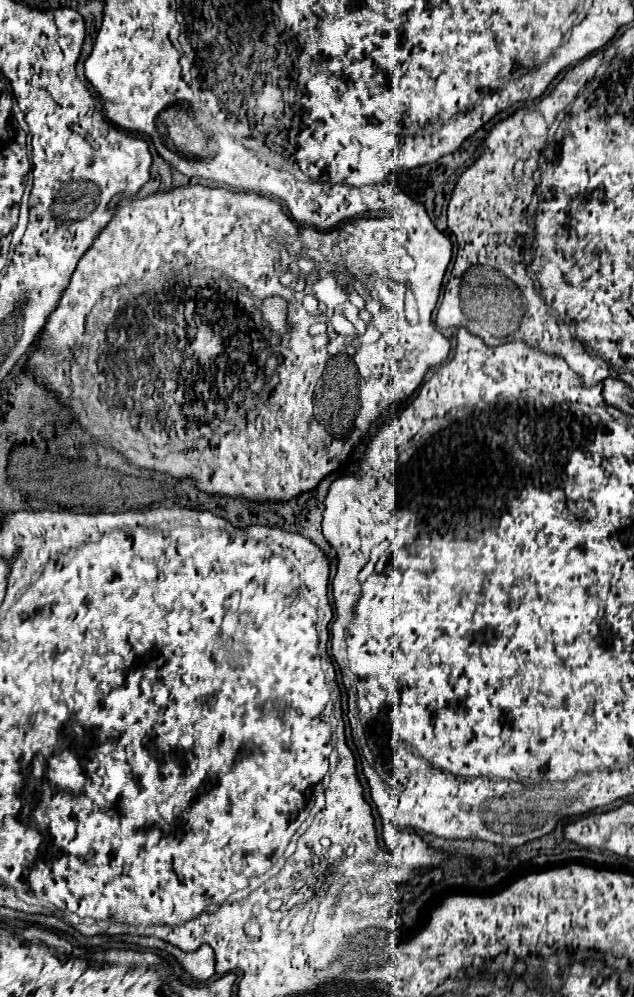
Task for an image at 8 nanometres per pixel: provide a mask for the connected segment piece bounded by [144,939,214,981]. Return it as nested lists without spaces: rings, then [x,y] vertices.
[[[152,939],[152,943],[144,943],[144,949],[158,949],[174,957],[180,967],[196,981],[208,981],[214,975],[214,955],[212,949],[206,945],[194,953],[184,953],[170,943],[162,943],[160,939]]]

